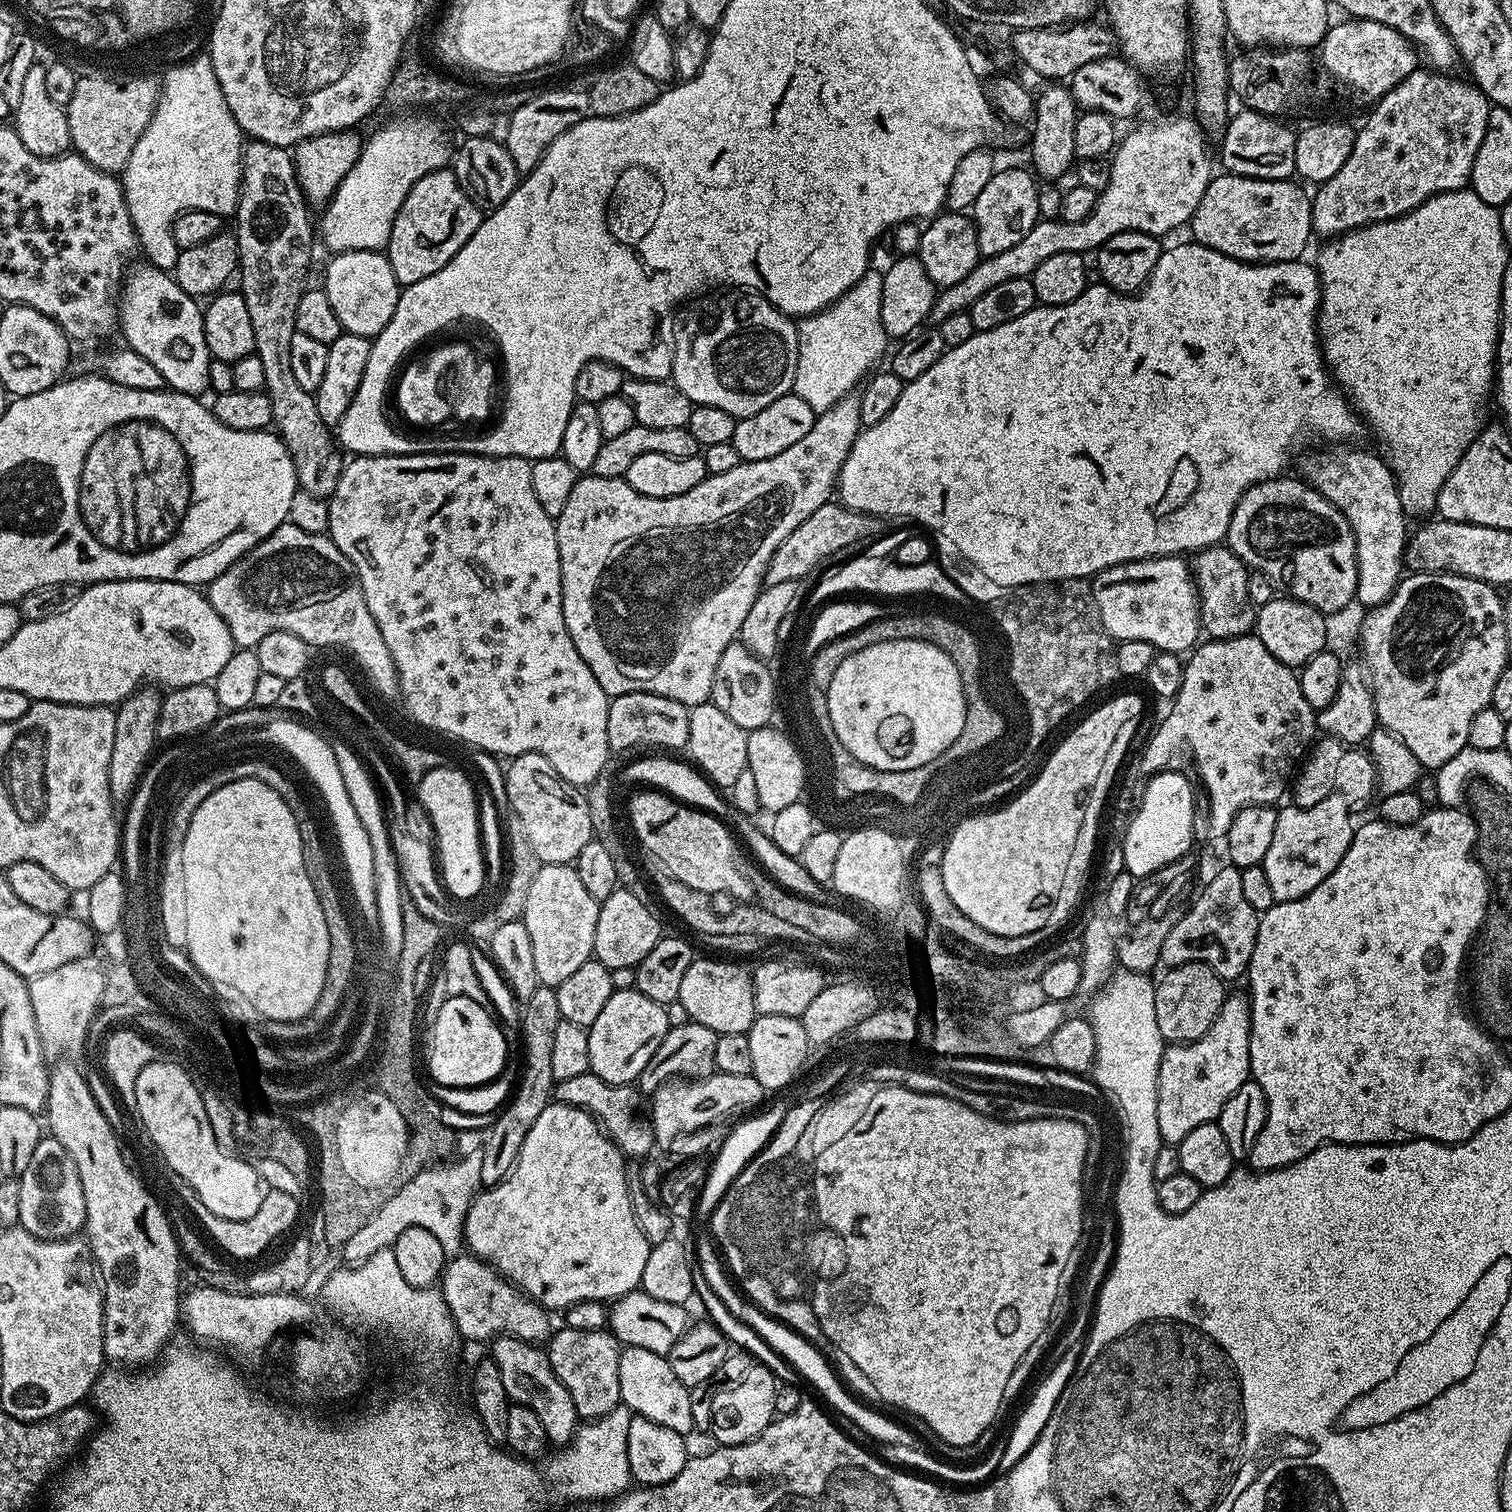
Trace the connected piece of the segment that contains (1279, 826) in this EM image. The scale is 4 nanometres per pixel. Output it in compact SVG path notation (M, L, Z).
M1341 795L1322 800L1308 809L1288 806L1280 808L1274 822L1274 838L1266 850L1264 869L1274 898L1278 904L1290 902L1310 894L1336 869L1352 841L1354 823L1348 801Z

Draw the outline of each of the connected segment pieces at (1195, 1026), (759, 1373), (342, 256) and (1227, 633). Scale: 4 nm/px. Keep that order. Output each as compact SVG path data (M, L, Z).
M1202 962L1169 968L1163 974L1165 976L1161 980L1155 981L1154 990L1154 1015L1158 1017L1158 1030L1162 1038L1168 1044L1189 1044L1191 1040L1202 1038L1202 1034L1214 1026L1218 1010L1222 1010L1226 995L1225 981Z
M753 1362L749 1372L738 1382L715 1389L710 1396L712 1401L710 1435L716 1439L715 1443L720 1446L745 1444L753 1440L758 1434L762 1434L762 1430L766 1430L766 1426L770 1426L778 1415L774 1406L777 1383L778 1377L766 1365Z
M350 250L335 253L331 259L322 287L326 298L330 298L330 306L334 306L334 314L338 314L341 329L359 336L376 337L390 322L402 291L387 255L383 251Z
M1227 546L1200 549L1195 553L1190 567L1196 581L1196 594L1200 597L1200 623L1203 631L1214 640L1249 635L1256 627L1258 611L1256 605L1250 602L1250 569Z

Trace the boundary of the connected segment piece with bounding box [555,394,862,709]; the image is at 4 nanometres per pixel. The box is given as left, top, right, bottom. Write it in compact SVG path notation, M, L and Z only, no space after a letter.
M856 394L846 395L834 406L830 406L830 410L819 413L810 434L794 442L794 446L782 450L782 454L774 454L774 458L765 460L746 460L734 466L734 470L726 470L726 474L708 475L705 480L698 482L698 486L694 486L694 490L686 490L686 494L678 494L674 498L650 498L646 494L638 494L638 490L634 490L623 478L615 480L585 474L577 479L562 514L555 517L558 558L562 570L562 618L566 618L566 630L570 630L570 638L574 638L574 650L582 654L582 662L590 666L590 674L598 678L598 686L606 690L609 698L649 692L662 694L662 698L674 698L674 702L682 702L689 709L711 701L718 658L722 658L722 650L726 650L726 646L730 646L739 637L742 622L746 622L746 614L750 614L750 606L754 606L760 596L764 571L774 550L778 550L778 546L786 542L786 534L790 534L790 530L795 530L799 524L806 522L806 518L810 518L810 514L814 514L818 506L833 499L844 459L846 454L850 454L850 446L861 427L860 397Z

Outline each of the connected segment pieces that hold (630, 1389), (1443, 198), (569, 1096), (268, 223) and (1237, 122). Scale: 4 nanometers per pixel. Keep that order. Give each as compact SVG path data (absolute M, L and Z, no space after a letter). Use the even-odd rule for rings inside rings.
M642 1346L625 1347L618 1358L618 1390L620 1403L629 1413L650 1418L658 1426L678 1430L685 1434L693 1431L693 1393L682 1382L670 1366L667 1355L654 1350L642 1350Z
M1465 186L1454 190L1453 192L1443 192L1437 196L1431 196L1426 202L1422 202L1414 210L1410 210L1406 214L1402 214L1393 220L1378 220L1373 223L1355 228L1349 232L1345 232L1343 236L1338 236L1327 241L1328 244L1320 252L1320 257L1314 260L1314 267L1320 274L1320 315L1318 317L1318 331L1320 334L1320 350L1324 353L1324 363L1328 366L1328 371L1335 383L1338 385L1341 392L1348 397L1353 409L1362 417L1363 423L1372 427L1374 435L1380 439L1382 447L1388 451L1386 455L1386 463L1392 470L1392 475L1396 478L1396 484L1400 487L1400 501L1402 502L1402 510L1405 517L1412 518L1412 516L1427 517L1429 513L1436 507L1436 499L1438 498L1438 490L1442 490L1442 482L1446 482L1446 478L1450 478L1450 474L1454 470L1454 466L1458 466L1458 462L1462 458L1462 454L1473 440L1480 435L1482 421L1480 415L1484 412L1484 403L1489 403L1489 393L1493 391L1496 383L1496 347L1498 346L1498 338L1500 337L1500 299L1502 298L1502 282L1506 274L1506 266L1510 263L1510 246L1502 238L1502 222L1500 221L1500 214L1497 205L1487 204L1482 202L1482 198L1478 198L1478 194L1472 191L1471 187Z
M590 1070L557 1083L554 1089L555 1099L559 1103L573 1104L575 1108L585 1108L595 1118L604 1135L609 1136L616 1147L628 1158L647 1157L651 1153L648 1151L656 1144L651 1123L645 1117L644 1120L640 1117L639 1095L641 1096L641 1093L632 1084L611 1084L598 1078L598 1074Z
M249 139L244 146L244 162L240 170L240 197L234 213L234 235L239 252L238 291L246 302L246 310L250 310L250 323L254 325L256 343L254 355L262 358L262 371L266 374L264 388L272 402L272 424L288 448L288 453L292 455L296 467L296 483L303 491L328 498L338 486L338 478L346 460L334 443L329 425L324 424L318 414L315 395L298 386L294 370L290 366L290 338L294 338L297 332L294 314L298 314L298 298L306 291L304 279L308 276L308 263L312 260L314 220L312 222L308 217L308 211L310 205L296 181L293 153L289 149L279 148L261 140Z
M1243 110L1231 117L1220 144L1223 171L1234 176L1249 176L1259 180L1287 180L1295 173L1294 146L1296 132L1283 124L1283 119L1261 112Z

